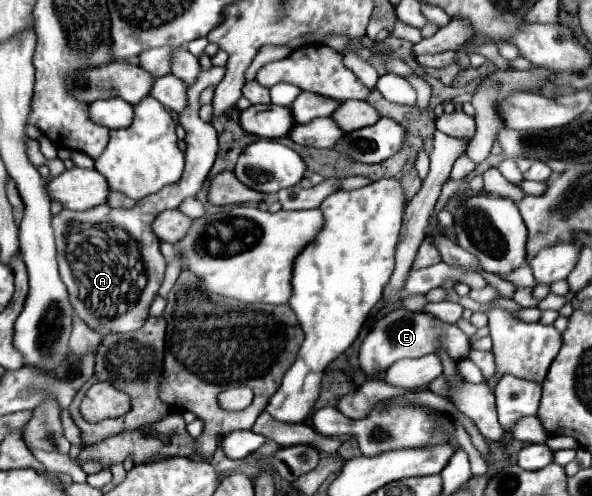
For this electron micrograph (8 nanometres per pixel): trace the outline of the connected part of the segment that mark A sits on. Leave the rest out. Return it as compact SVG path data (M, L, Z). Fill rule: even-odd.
M208 68L202 70L194 84L188 86L188 106L178 112L178 122L186 130L186 168L180 182L172 186L164 186L164 190L138 200L132 208L110 208L110 206L94 206L92 210L62 210L52 218L52 228L58 244L58 266L60 278L68 288L70 302L76 314L98 334L110 332L134 332L142 328L146 322L148 308L164 280L166 260L160 252L160 240L152 232L152 220L166 208L178 208L178 204L194 196L218 152L218 138L212 124L200 120L200 92L214 82L220 82L224 76L224 68Z

